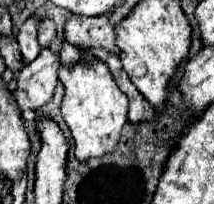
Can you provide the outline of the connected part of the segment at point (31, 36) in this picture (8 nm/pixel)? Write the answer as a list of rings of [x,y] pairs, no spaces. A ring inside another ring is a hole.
[[[29,17],[29,19],[19,27],[19,33],[17,33],[19,51],[21,51],[21,55],[23,55],[23,63],[25,63],[25,65],[31,63],[31,61],[39,55],[39,51],[41,51],[39,43],[37,43],[37,23],[39,23],[39,19]]]

